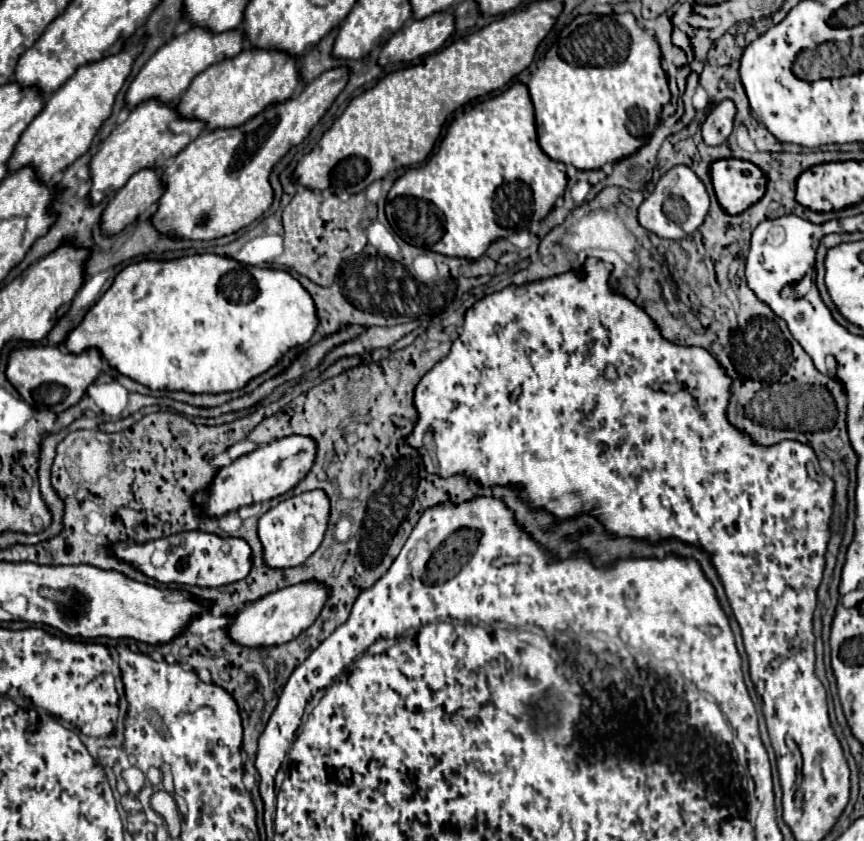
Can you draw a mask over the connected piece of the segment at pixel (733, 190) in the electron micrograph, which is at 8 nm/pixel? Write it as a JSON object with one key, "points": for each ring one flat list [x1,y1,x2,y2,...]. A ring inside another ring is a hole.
{"points":[[720,159,712,165,712,183,724,211,738,215,764,197,768,179,750,161]]}

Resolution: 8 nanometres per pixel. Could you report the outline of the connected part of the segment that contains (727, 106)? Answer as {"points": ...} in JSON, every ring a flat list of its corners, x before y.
{"points":[[730,99,718,103,706,117,704,125,702,125,702,137,706,145,720,145,724,143,730,133,732,133,732,125,734,125,734,115,736,115,736,107]]}

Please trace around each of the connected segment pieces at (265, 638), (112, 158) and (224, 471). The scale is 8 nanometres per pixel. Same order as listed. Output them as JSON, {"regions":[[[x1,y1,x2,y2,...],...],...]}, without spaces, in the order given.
{"regions":[[[314,579,284,587,236,611,234,621,230,625,230,637,236,643,246,645,246,647,262,647,262,645,268,647,268,645,288,643,316,621,326,601,328,601,328,587]],[[144,101,130,111,128,119,118,125,100,145,98,153,92,155,88,163,92,187,90,187,90,205,102,203,104,197,116,193,124,183,142,169,162,169,170,159,174,159,196,135,204,131,202,121,188,121,178,117,176,109,170,105,158,105,156,101]],[[290,435,284,439,276,439,272,443,260,445,252,453,242,455,228,467,222,467,212,485,210,485,210,495,204,503,204,511,210,517,220,517,226,513,236,511,238,507,260,503,266,499,274,499,300,483,312,469,312,463,316,459,316,441,306,435]]]}

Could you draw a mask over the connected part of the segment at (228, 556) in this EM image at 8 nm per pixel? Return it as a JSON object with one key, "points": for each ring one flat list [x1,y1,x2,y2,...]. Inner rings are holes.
{"points":[[182,531,166,539,150,541,144,545,116,543,112,547,112,553,132,563,144,575,160,583,180,583,180,585,198,585,198,587,220,587,220,585,236,583,244,579,252,567,252,549,244,539,220,537,204,531],[158,551,166,553,166,563,162,565,154,565,154,553]]}

